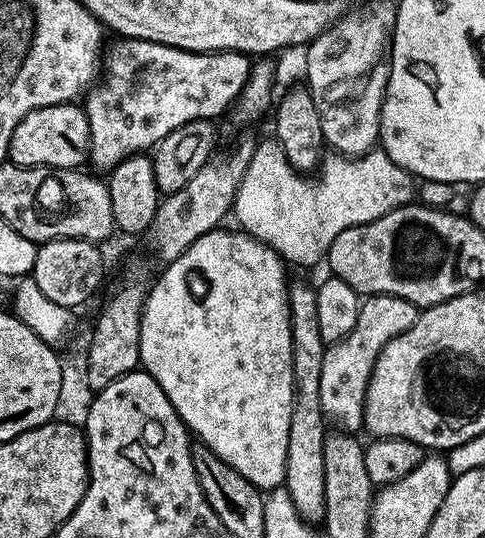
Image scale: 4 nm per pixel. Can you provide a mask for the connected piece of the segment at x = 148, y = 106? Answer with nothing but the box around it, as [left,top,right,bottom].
[85,38,252,172]

